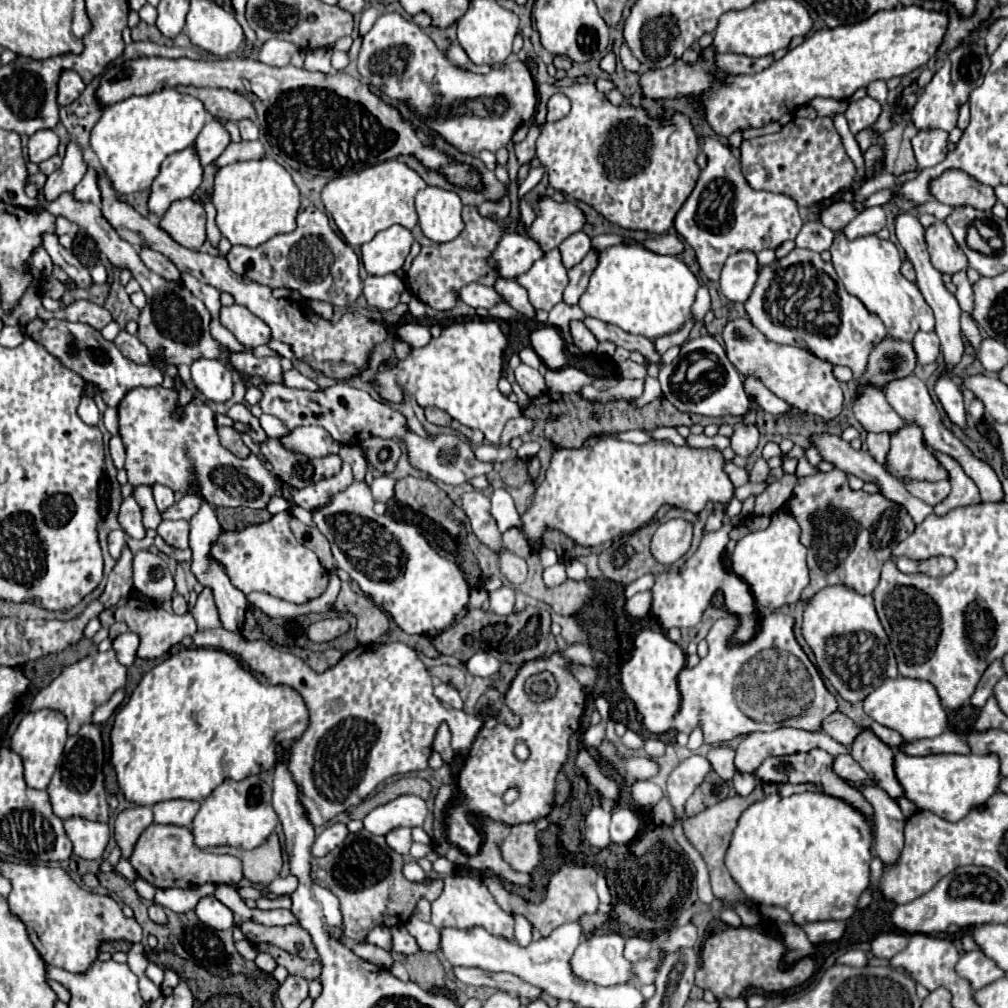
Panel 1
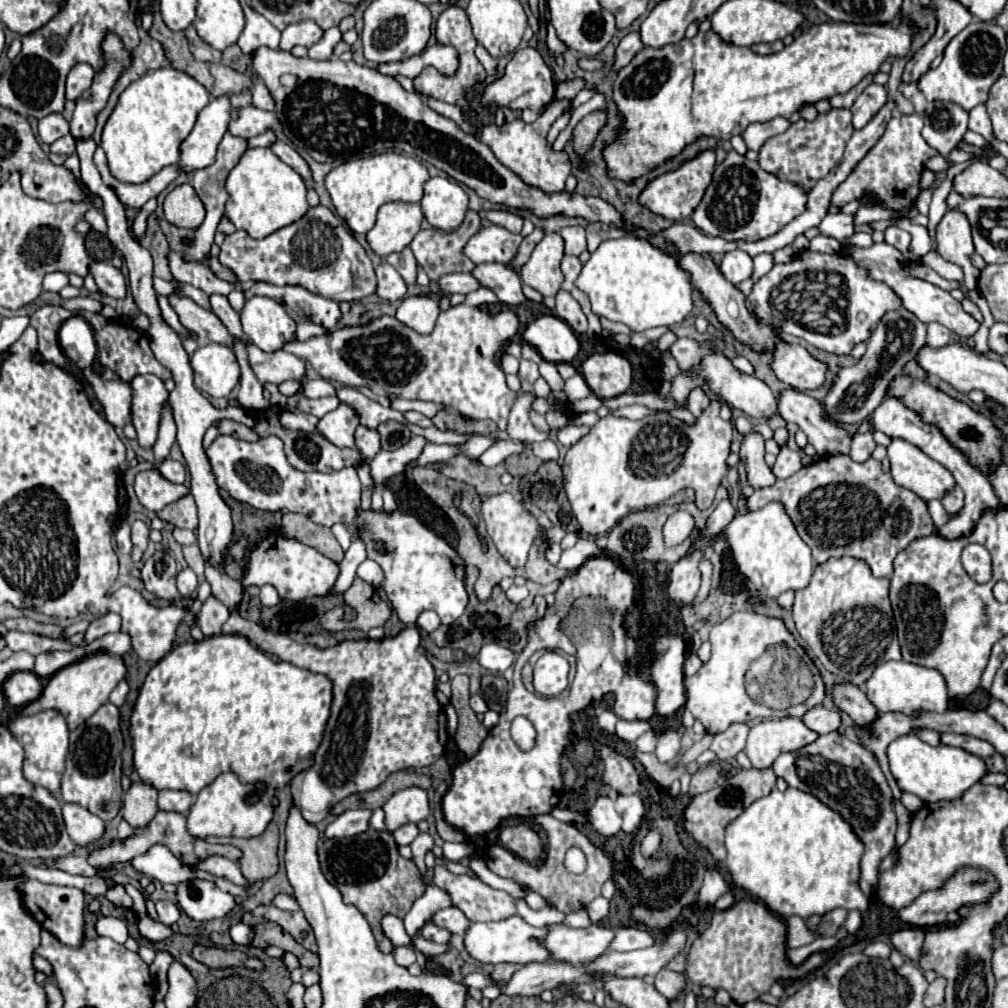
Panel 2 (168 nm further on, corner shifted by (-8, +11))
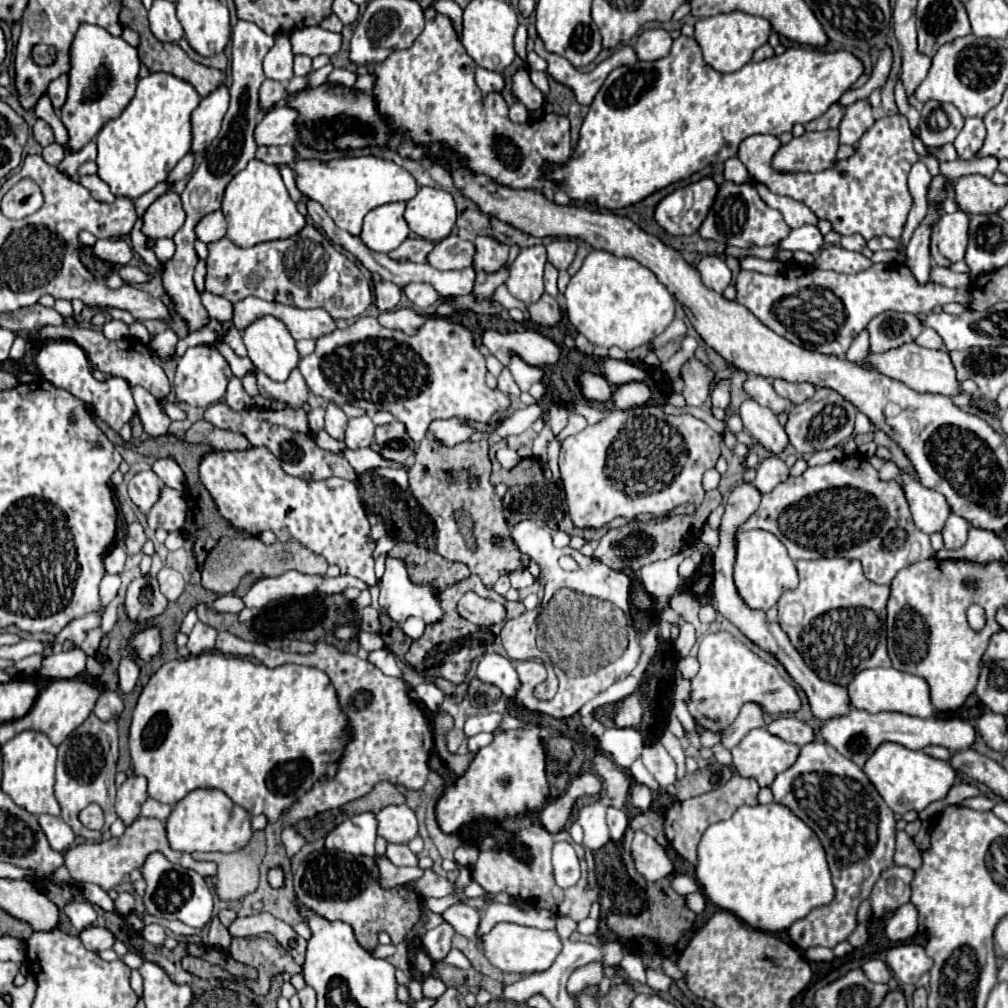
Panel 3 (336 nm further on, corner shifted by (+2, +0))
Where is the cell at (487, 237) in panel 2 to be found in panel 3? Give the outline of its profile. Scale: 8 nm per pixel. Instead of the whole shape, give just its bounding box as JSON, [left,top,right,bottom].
[426,234,474,270]

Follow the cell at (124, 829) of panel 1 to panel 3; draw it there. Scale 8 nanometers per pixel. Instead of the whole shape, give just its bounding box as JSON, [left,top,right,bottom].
[116,776,148,826]

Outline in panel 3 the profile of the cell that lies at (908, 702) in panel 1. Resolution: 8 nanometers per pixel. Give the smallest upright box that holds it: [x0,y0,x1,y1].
[846,668,934,718]

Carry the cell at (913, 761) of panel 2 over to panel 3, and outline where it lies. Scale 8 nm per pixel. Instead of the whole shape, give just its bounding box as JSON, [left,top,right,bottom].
[862,742,956,816]

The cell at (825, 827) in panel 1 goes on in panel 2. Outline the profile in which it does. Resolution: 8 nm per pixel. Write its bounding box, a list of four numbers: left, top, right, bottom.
[726,787,869,919]

